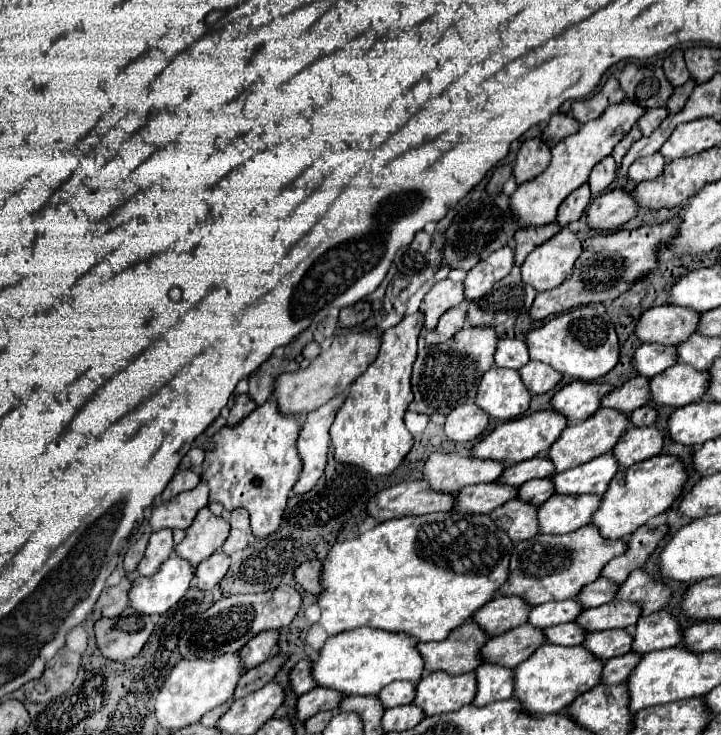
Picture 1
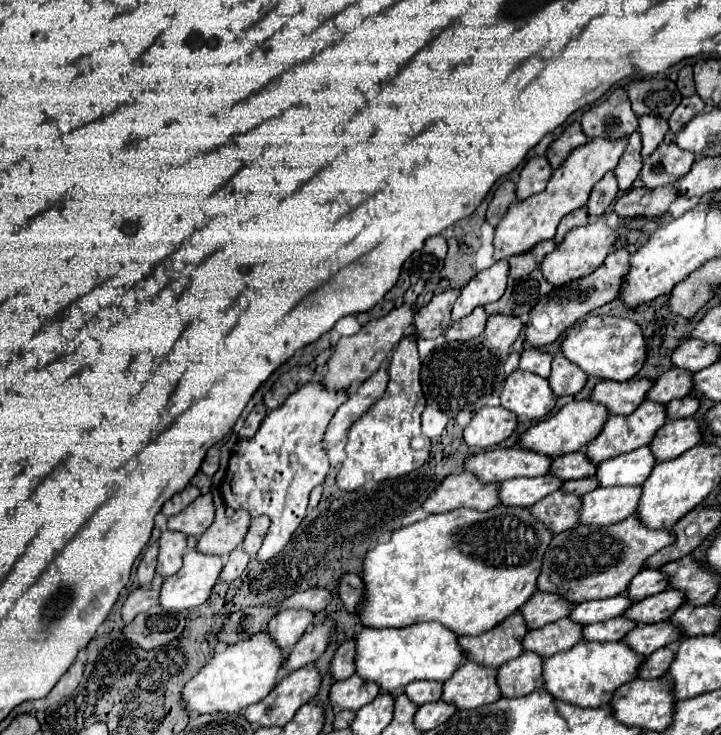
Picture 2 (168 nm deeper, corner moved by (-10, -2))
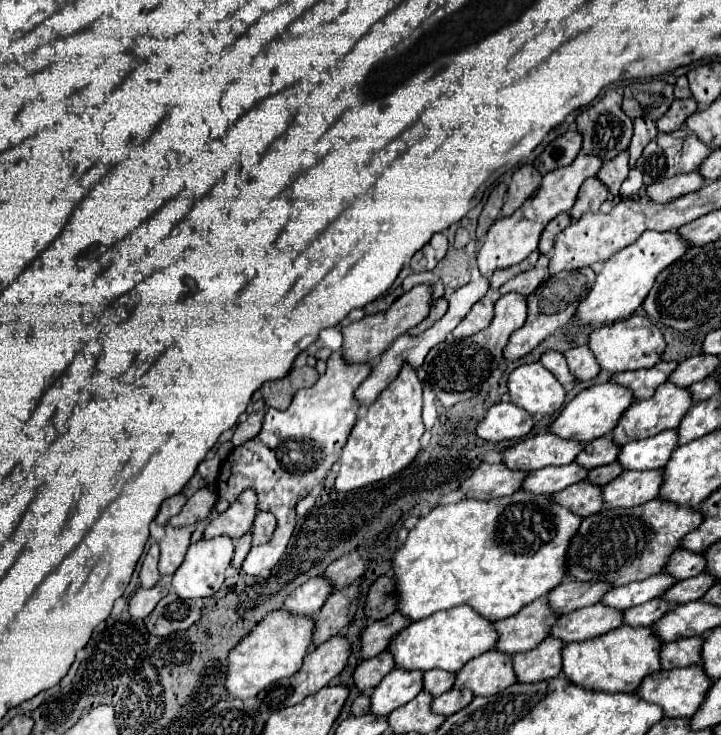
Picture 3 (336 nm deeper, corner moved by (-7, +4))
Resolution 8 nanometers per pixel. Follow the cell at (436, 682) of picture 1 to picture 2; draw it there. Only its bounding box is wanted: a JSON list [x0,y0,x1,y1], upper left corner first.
[442,661,500,711]

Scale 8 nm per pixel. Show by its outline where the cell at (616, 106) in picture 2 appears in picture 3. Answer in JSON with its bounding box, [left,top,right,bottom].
[577,89,633,161]

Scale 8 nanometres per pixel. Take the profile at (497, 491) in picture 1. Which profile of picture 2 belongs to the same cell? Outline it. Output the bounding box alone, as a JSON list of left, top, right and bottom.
[498,475,560,507]

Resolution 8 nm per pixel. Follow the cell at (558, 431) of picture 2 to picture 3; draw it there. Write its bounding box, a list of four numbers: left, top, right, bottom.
[551,381,635,443]

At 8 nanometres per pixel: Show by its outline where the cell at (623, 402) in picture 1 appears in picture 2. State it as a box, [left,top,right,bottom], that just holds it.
[646,367,692,403]

